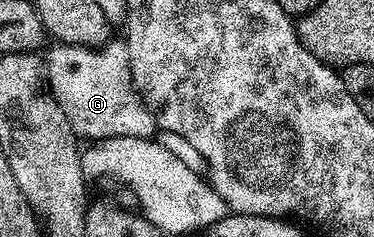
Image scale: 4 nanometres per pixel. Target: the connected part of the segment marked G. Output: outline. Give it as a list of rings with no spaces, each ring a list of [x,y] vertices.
[[[112,42],[102,51],[86,45],[55,43],[47,53],[47,61],[45,57],[45,81],[80,138],[91,141],[104,141],[107,137],[147,139],[156,132],[155,116],[148,111],[131,81],[129,51],[122,42]]]

